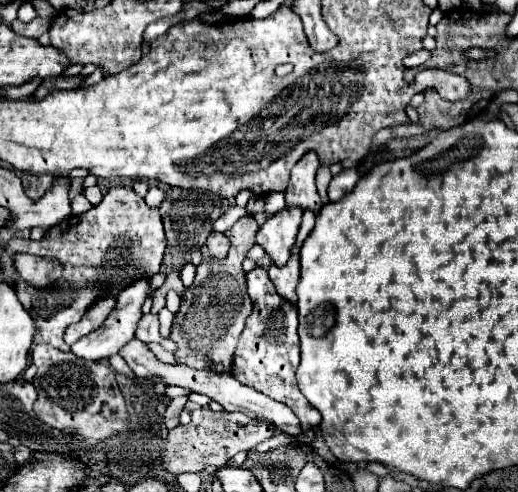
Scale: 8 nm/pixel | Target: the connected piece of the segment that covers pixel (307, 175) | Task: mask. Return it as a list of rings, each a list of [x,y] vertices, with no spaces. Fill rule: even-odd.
[[[315,150],[303,154],[303,158],[293,166],[291,180],[285,190],[285,198],[289,206],[301,206],[303,210],[319,212],[321,198],[315,188],[315,172],[319,168],[319,156]]]

